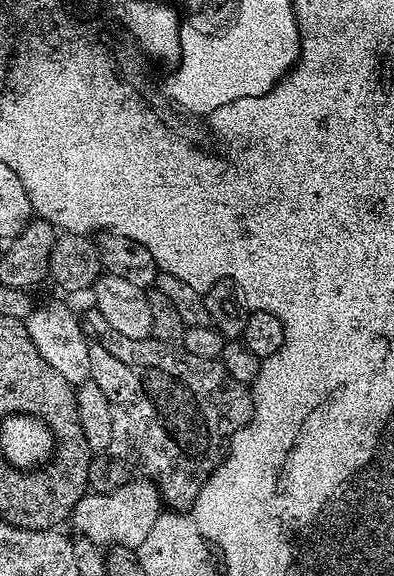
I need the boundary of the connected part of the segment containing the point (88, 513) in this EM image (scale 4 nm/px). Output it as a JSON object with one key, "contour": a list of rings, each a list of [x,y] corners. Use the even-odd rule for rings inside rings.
{"contour":[[[134,479],[120,485],[110,493],[86,492],[75,503],[71,525],[80,536],[102,547],[122,545],[127,548],[140,548],[145,544],[147,535],[153,533],[153,527],[163,511],[163,502],[157,486],[148,479]]]}

